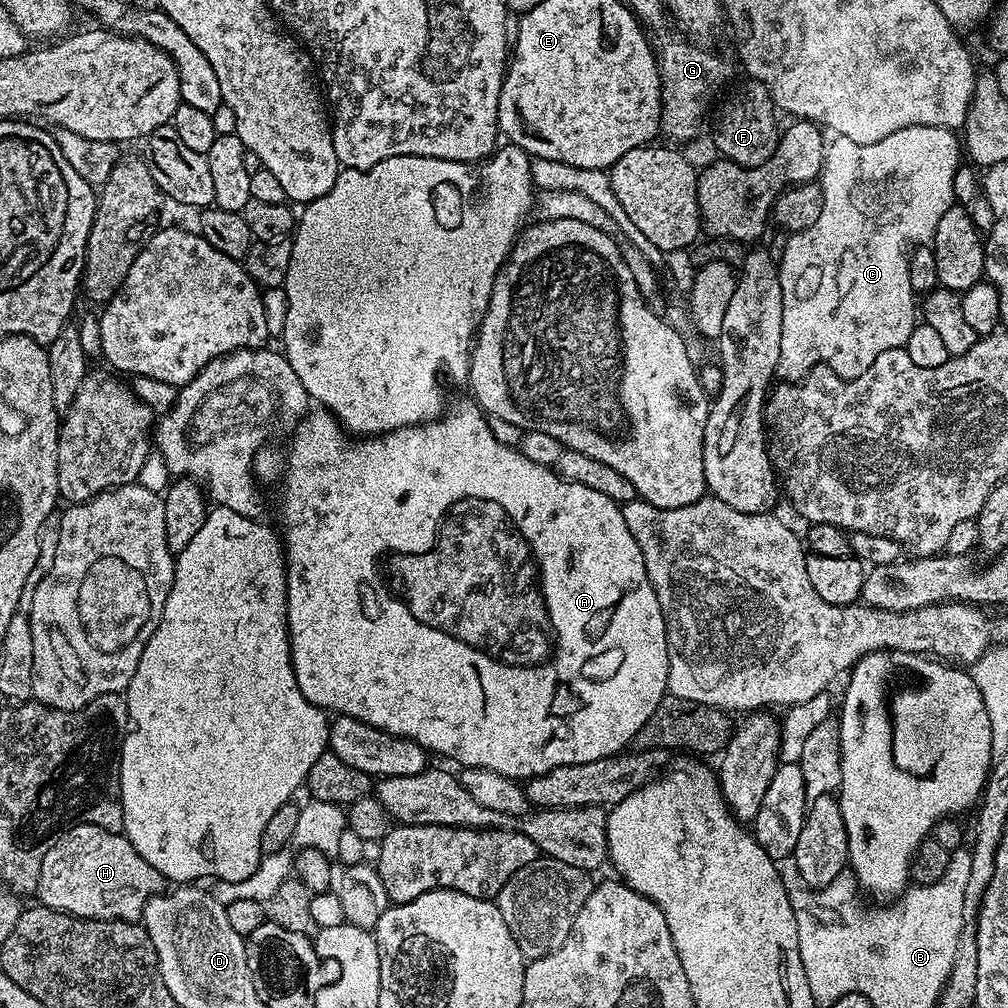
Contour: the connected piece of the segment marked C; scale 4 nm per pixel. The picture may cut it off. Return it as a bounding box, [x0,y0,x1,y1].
[776,125,962,382]

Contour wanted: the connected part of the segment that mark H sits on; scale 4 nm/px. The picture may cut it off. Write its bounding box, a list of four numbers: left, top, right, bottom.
[35,824,166,921]

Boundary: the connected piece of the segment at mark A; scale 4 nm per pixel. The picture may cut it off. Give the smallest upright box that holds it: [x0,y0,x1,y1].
[280,402,668,782]

